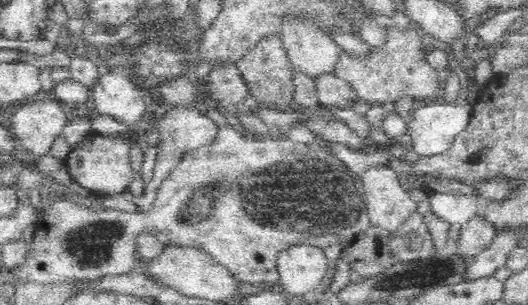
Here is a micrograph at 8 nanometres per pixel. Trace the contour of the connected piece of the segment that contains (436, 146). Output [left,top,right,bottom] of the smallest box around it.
[407,102,472,157]

